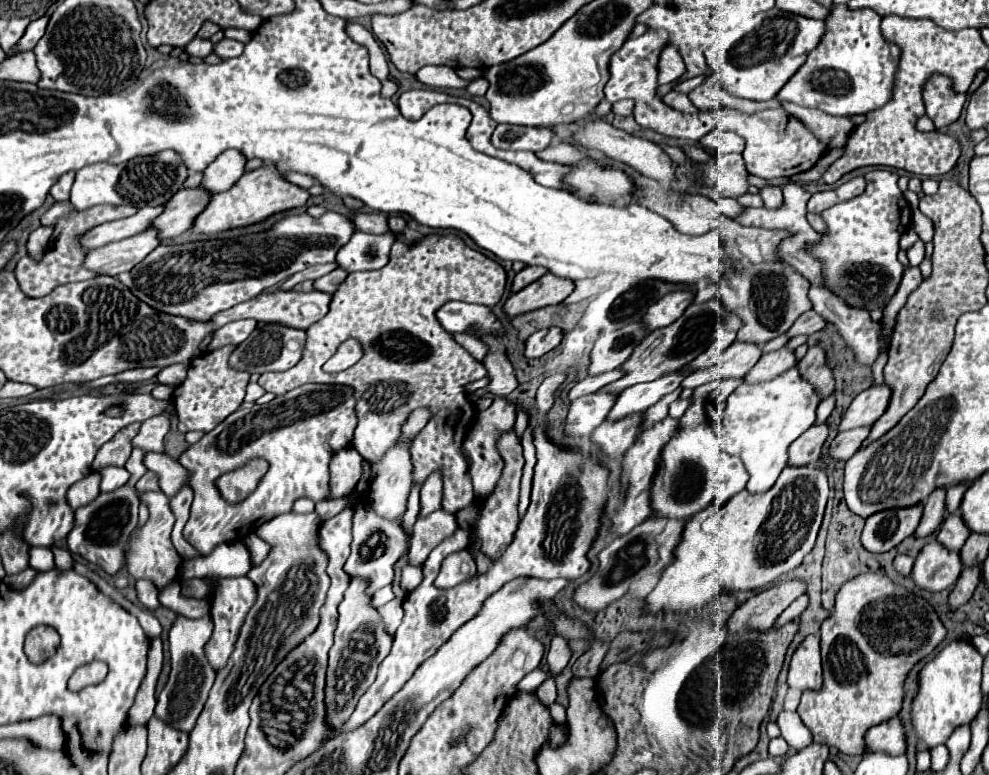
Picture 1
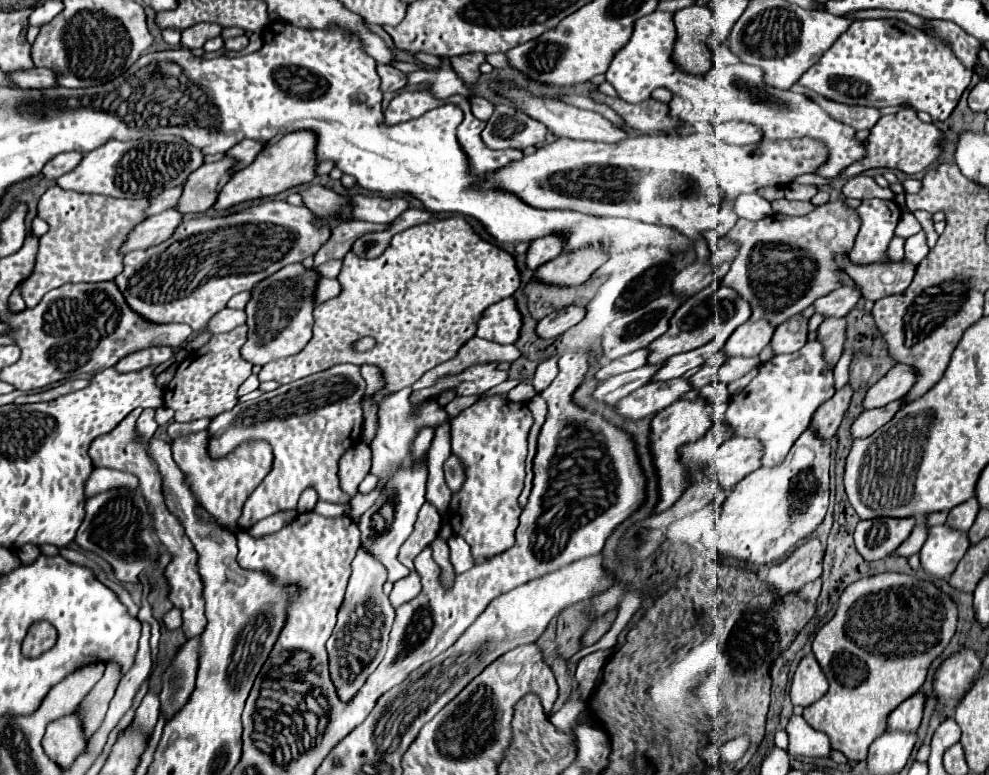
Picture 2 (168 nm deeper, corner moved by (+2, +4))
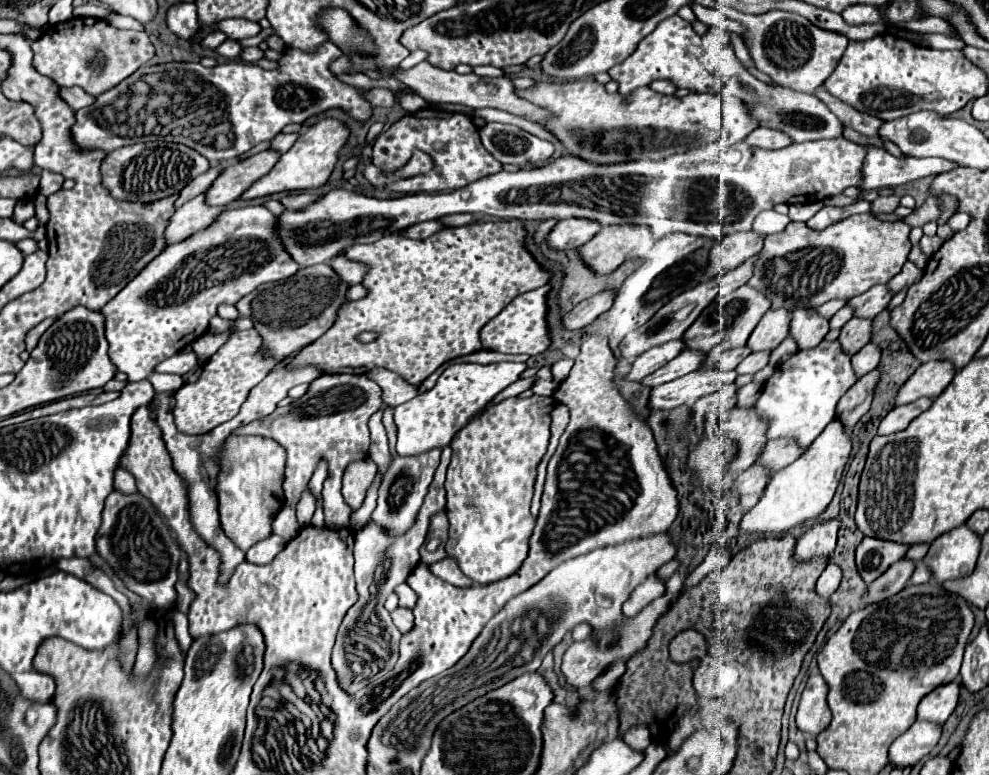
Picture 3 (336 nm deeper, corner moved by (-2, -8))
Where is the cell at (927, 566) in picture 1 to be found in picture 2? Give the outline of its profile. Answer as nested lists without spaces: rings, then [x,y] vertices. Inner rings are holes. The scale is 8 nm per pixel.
[[[932,526],[928,540],[920,550],[920,562],[928,576],[950,578],[958,562],[970,548],[968,536],[948,526]]]

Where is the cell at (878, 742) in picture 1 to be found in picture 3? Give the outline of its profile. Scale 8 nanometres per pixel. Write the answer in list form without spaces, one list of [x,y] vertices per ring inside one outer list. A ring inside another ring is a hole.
[[[958,680],[944,684],[944,686],[938,686],[920,702],[918,718],[944,724],[946,718],[954,712],[958,698],[960,698],[960,682]]]

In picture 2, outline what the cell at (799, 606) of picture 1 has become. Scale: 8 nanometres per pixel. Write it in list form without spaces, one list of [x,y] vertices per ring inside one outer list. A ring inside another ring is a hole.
[[[814,580],[814,582],[810,582],[810,584],[806,584],[800,592],[798,592],[798,596],[802,598],[802,600],[810,600],[810,602],[816,602],[816,598],[818,598],[818,594],[820,594],[820,580]]]

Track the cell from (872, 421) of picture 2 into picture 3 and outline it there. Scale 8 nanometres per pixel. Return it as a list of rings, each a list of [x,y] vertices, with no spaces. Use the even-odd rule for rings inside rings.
[[[918,398],[916,402],[910,402],[910,404],[902,404],[902,406],[896,406],[894,410],[890,410],[890,414],[880,422],[880,428],[878,428],[878,434],[894,434],[894,432],[900,432],[904,428],[908,428],[908,424],[918,418],[924,410],[928,410],[932,406],[932,398]]]

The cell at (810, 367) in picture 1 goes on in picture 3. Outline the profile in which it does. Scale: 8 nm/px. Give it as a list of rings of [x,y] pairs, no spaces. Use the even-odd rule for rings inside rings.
[[[852,318],[850,322],[844,324],[838,340],[842,342],[842,348],[848,354],[854,354],[864,344],[868,344],[870,338],[872,338],[872,320],[868,320],[868,318]]]

